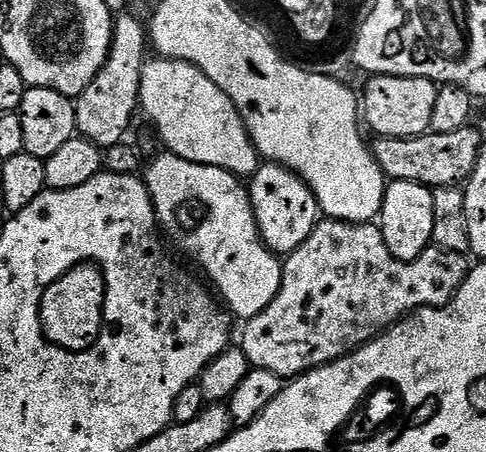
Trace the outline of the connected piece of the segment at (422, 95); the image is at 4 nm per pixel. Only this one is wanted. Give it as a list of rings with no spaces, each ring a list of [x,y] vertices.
[[[371,76],[366,85],[366,90],[360,93],[360,113],[370,124],[370,129],[378,137],[418,137],[421,133],[430,132],[432,111],[436,104],[436,95],[439,86],[435,82],[423,77],[379,77]]]

